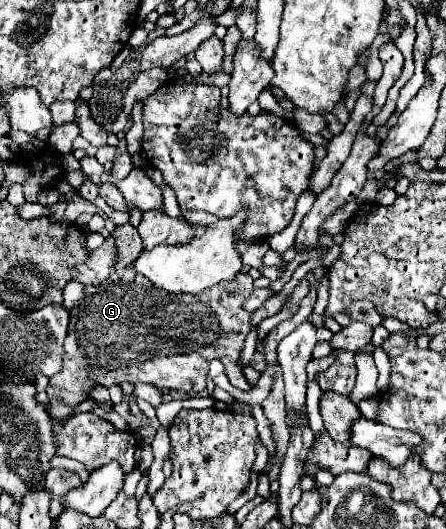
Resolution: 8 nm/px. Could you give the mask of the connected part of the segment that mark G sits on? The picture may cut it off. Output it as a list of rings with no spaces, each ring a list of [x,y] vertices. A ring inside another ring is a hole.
[[[120,225],[112,237],[116,239],[120,259],[110,271],[108,283],[98,287],[86,285],[84,299],[72,307],[70,329],[64,341],[64,367],[46,387],[50,419],[54,419],[54,423],[66,423],[66,419],[74,415],[74,409],[90,399],[92,389],[112,387],[124,381],[200,393],[206,389],[206,373],[212,359],[224,363],[234,387],[242,391],[250,389],[236,363],[252,327],[252,313],[242,307],[254,291],[252,277],[238,273],[232,281],[218,283],[198,295],[166,293],[154,289],[154,285],[132,267],[142,253],[142,239],[136,227]]]

